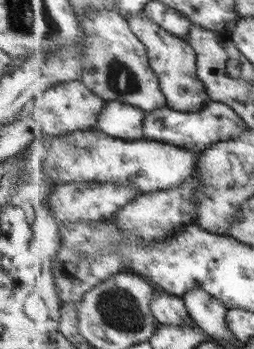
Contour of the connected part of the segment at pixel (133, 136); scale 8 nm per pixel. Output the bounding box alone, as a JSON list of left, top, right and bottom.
[98,101,147,140]

